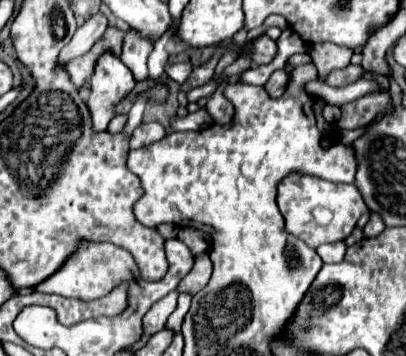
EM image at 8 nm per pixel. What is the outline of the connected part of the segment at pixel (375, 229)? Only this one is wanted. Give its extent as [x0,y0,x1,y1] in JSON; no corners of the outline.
[363,213,385,237]

